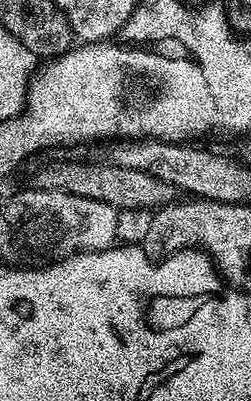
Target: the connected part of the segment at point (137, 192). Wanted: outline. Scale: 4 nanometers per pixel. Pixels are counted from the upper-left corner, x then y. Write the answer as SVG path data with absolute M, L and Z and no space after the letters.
M112 161L105 162L53 162L45 166L31 182L34 190L54 190L67 192L71 196L83 196L87 200L99 200L111 204L116 210L148 210L153 212L166 206L178 197L179 192L171 184L139 172L135 168L114 166Z

